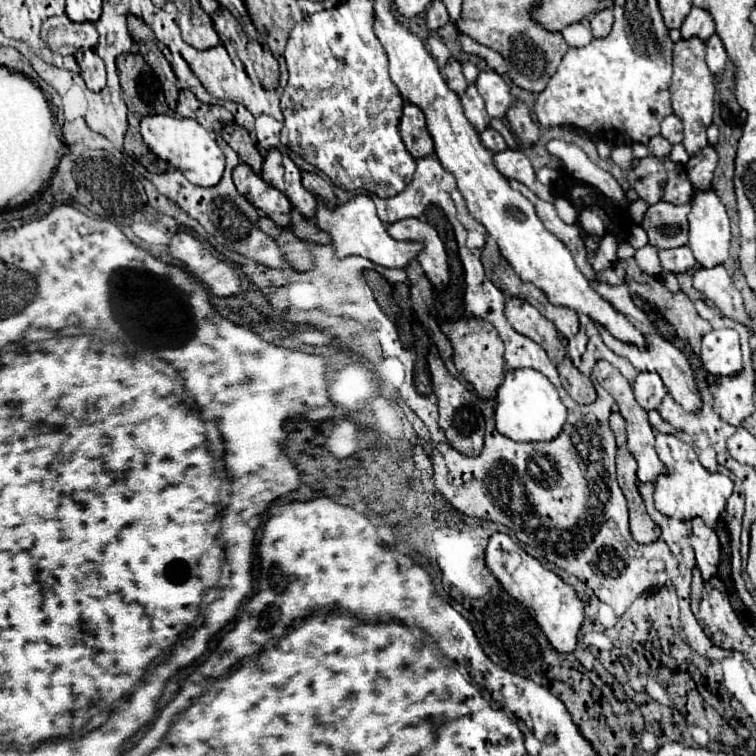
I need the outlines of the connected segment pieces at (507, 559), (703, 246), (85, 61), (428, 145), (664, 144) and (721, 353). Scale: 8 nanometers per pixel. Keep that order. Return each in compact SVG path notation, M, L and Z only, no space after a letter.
M494 533L488 539L486 547L486 565L494 573L494 577L504 585L504 589L520 601L528 613L538 621L540 629L552 643L552 647L560 653L570 653L576 649L578 633L584 623L584 603L580 601L576 589L568 585L560 575L542 567L542 563L530 557L510 535Z
M714 187L698 189L692 193L688 203L692 207L688 213L688 221L690 221L688 247L694 251L696 261L702 267L714 267L714 265L724 263L728 259L728 247L730 247L730 219L726 215L726 209L724 209L718 193L714 191Z
M86 49L86 51L80 51L76 59L80 65L80 75L86 81L86 87L90 91L102 91L102 87L106 85L106 69L98 53L92 49Z
M404 101L398 127L400 127L402 141L414 159L420 159L422 155L434 151L434 143L430 139L430 133L426 131L426 121L418 105Z
M662 135L652 137L646 147L648 147L648 151L650 151L652 155L656 155L656 157L668 157L668 153L670 153L670 149L672 149L672 145L670 145Z
M728 327L712 329L702 339L702 365L710 373L736 375L742 369L742 353L738 333Z

